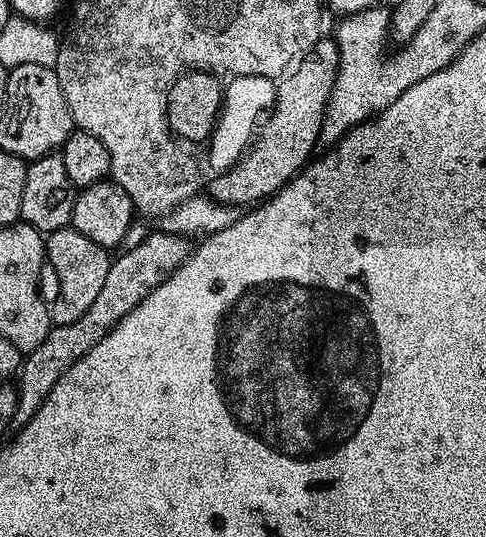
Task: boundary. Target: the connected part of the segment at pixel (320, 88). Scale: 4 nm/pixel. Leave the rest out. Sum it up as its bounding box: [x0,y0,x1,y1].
[208,36,337,208]

